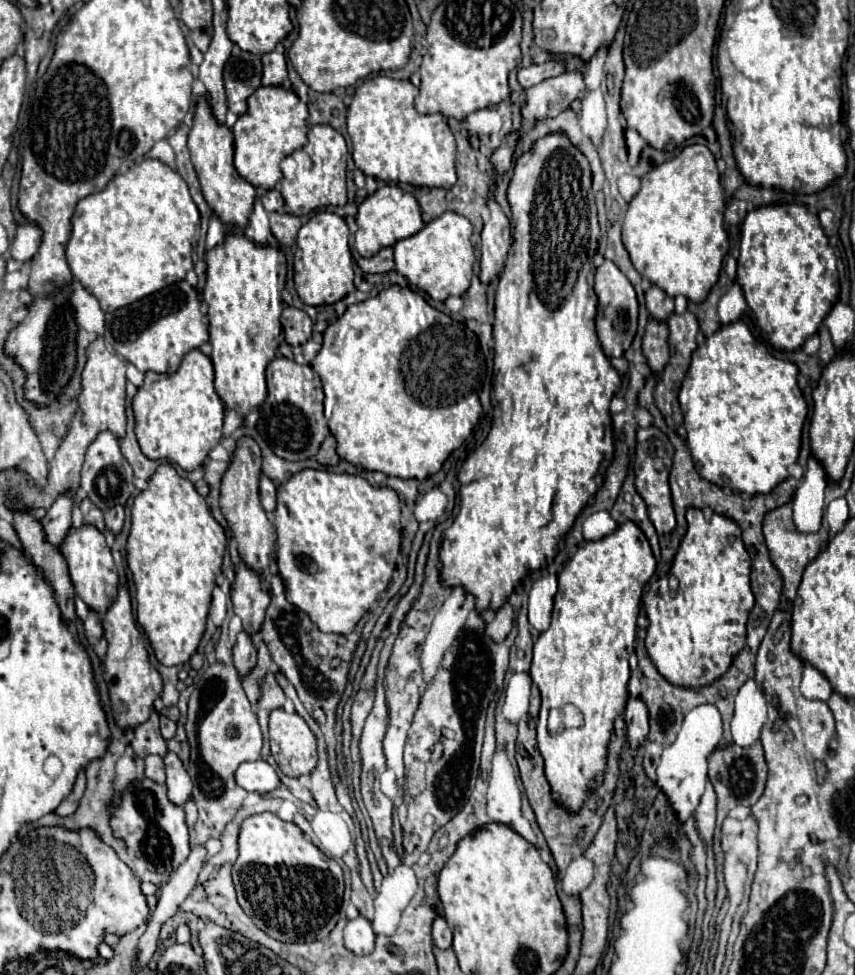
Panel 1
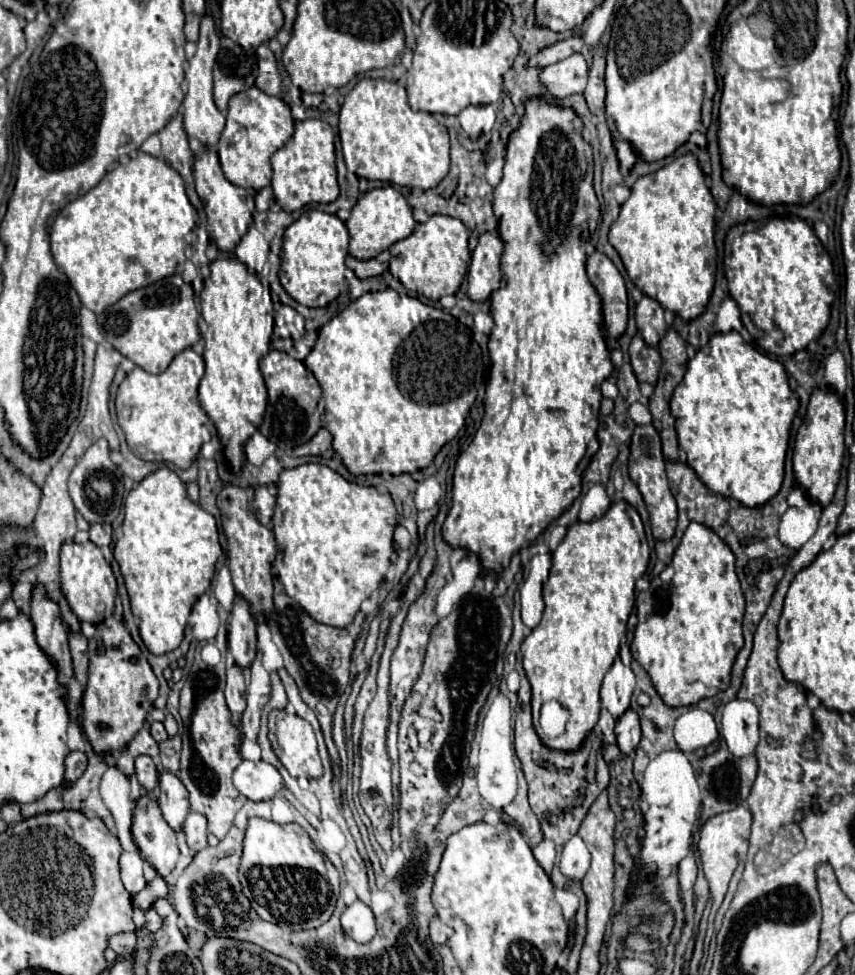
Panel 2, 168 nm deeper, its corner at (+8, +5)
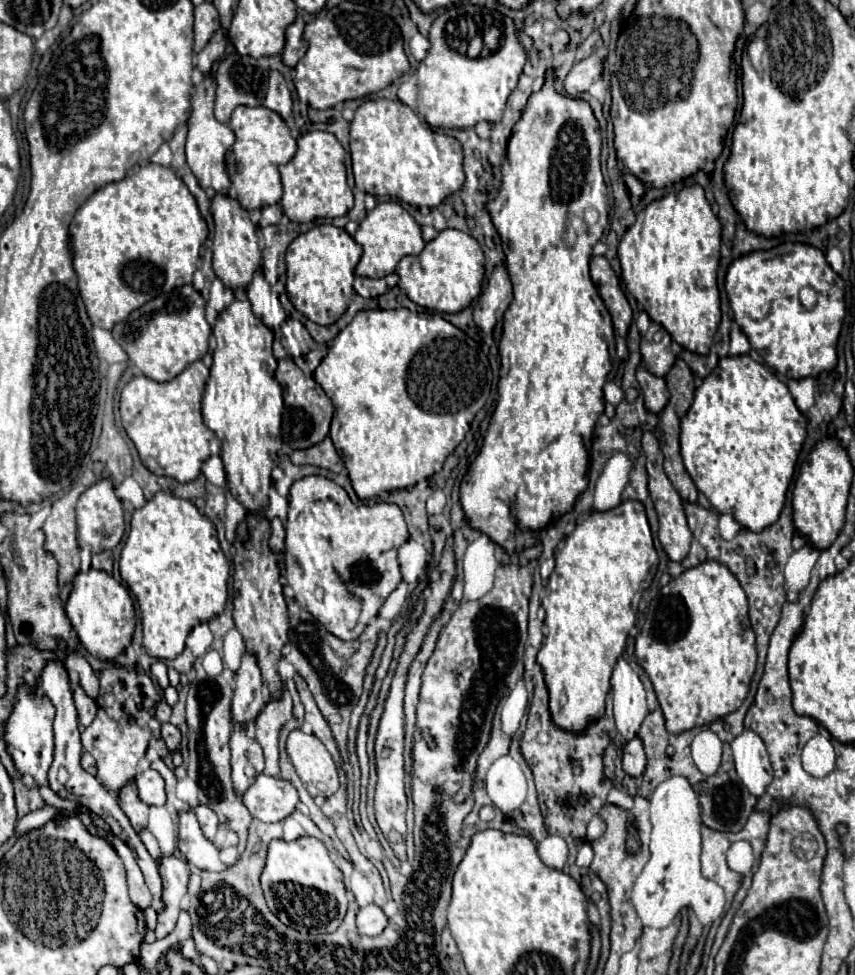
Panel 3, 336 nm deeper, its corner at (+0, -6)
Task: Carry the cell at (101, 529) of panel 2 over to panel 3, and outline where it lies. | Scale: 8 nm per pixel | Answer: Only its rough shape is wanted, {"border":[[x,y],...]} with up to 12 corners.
{"border":[[111,550],[93,554],[91,568],[111,574]]}

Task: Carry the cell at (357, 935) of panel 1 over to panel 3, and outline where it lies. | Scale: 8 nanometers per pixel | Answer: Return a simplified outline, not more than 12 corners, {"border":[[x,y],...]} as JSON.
{"border":[[377,904],[359,908],[359,934],[377,936],[387,916]]}

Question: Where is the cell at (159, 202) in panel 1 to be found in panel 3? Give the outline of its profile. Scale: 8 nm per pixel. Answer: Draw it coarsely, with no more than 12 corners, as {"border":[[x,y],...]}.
{"border":[[153,162],[71,228],[93,326],[191,284],[207,224]]}

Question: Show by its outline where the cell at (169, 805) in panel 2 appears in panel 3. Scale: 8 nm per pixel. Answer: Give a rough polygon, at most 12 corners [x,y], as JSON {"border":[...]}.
{"border":[[193,812],[179,816],[179,852],[207,872],[227,870]]}

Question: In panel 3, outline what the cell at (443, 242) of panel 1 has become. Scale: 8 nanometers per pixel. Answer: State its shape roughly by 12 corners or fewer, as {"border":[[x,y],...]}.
{"border":[[443,230],[397,268],[421,308],[461,312],[479,294],[485,256]]}

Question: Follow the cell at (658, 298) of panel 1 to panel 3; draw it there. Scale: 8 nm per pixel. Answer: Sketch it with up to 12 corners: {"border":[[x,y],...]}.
{"border":[[651,324],[641,338],[643,368],[663,378],[675,356],[671,336]]}

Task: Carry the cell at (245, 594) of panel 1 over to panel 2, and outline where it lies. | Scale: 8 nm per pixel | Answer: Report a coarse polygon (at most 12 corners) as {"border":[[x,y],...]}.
{"border":[[237,595],[229,617],[229,647],[237,665],[257,653],[257,623]]}

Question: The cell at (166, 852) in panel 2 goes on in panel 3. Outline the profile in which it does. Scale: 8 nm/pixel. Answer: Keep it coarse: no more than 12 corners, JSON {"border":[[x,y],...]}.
{"border":[[165,856],[163,910],[157,914],[157,938],[173,932],[187,894],[189,868],[183,858]]}

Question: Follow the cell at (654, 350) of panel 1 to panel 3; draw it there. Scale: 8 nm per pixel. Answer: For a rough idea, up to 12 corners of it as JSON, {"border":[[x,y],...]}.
{"border":[[643,366],[637,380],[645,408],[659,414],[669,402],[665,380]]}

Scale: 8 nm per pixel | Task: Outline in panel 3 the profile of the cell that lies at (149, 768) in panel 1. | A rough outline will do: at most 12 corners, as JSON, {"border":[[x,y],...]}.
{"border":[[153,768],[135,776],[139,800],[165,804],[165,782]]}

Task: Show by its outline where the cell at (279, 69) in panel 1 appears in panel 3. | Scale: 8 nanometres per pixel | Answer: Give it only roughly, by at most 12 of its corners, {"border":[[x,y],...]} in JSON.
{"border":[[271,72],[263,106],[283,120],[291,116],[291,92],[279,72]]}

